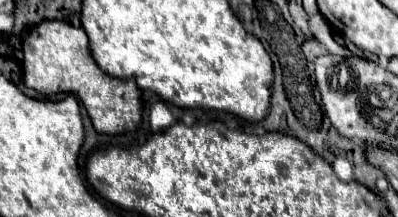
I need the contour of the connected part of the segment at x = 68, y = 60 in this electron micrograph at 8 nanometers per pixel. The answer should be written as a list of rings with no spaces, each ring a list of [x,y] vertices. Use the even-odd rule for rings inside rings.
[[[42,20],[38,22],[22,42],[24,54],[24,84],[44,96],[58,92],[76,94],[90,114],[96,132],[118,134],[124,130],[136,130],[142,118],[140,88],[122,78],[114,78],[98,68],[90,56],[88,36],[82,28],[70,26],[68,22]]]

